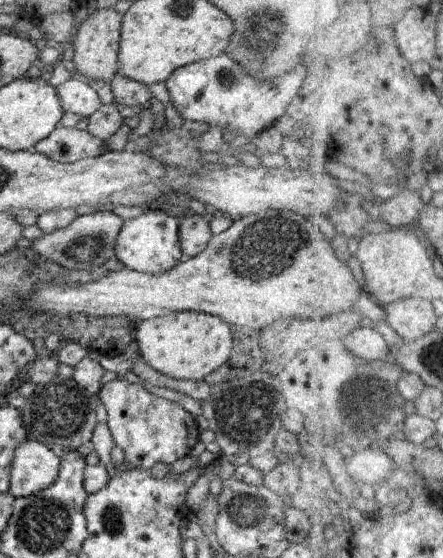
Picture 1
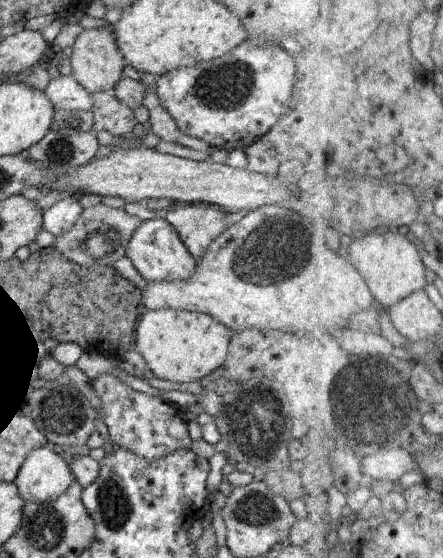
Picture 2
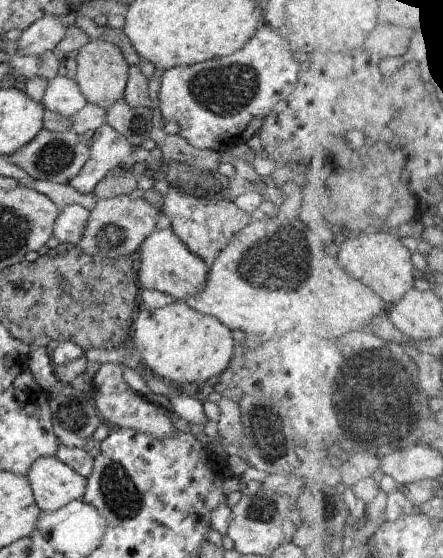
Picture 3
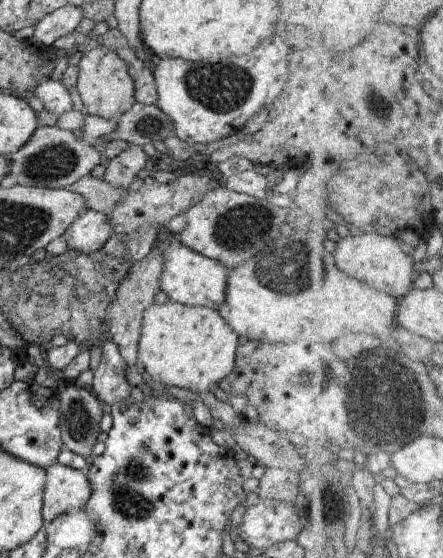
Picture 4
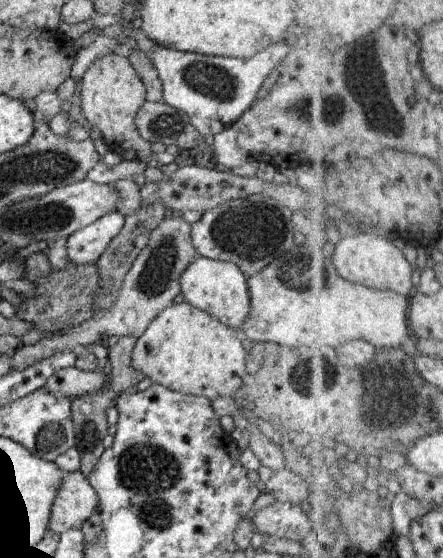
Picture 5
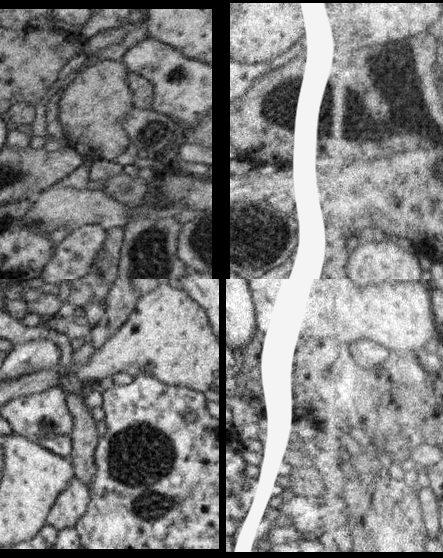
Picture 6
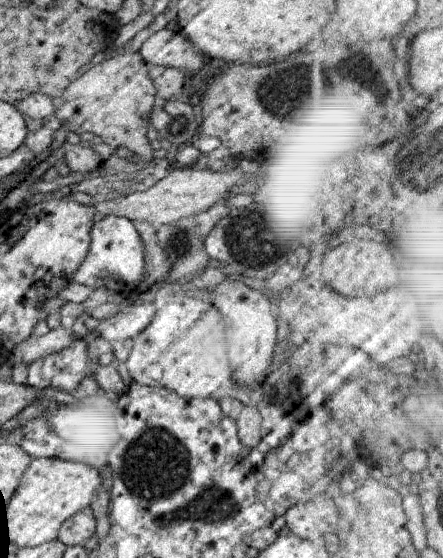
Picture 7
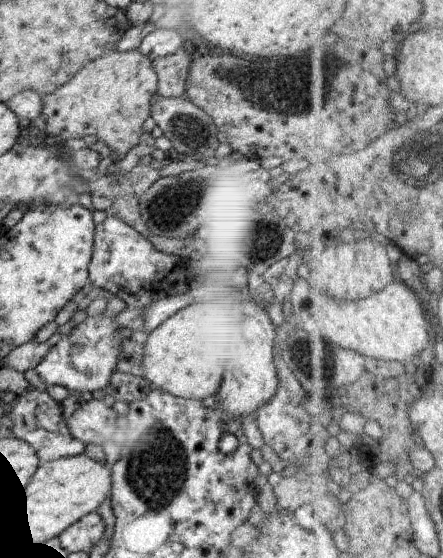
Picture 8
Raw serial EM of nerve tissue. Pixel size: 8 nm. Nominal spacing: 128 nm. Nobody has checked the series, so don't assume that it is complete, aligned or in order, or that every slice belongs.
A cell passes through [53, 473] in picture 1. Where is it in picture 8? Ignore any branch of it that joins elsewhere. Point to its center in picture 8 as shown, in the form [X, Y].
[83, 535]

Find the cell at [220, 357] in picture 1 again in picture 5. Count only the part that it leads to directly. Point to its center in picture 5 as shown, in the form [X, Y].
[185, 350]

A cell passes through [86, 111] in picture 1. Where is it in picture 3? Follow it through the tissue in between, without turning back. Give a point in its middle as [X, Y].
[62, 95]

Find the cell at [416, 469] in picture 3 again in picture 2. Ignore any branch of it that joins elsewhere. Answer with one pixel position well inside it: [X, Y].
[393, 466]

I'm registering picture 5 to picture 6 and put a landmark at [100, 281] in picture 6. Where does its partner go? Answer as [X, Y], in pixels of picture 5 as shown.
[116, 292]

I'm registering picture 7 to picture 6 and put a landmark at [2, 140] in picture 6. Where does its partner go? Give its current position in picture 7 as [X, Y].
[26, 133]

